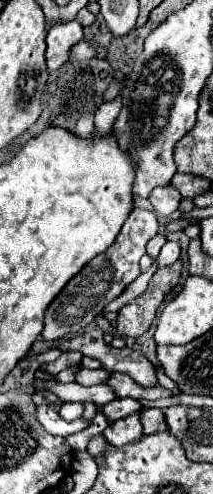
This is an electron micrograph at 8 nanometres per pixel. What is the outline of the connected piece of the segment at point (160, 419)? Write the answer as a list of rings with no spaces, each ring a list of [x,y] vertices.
[[[144,409],[142,411],[142,425],[144,425],[144,433],[158,433],[158,431],[168,429],[162,409]]]

